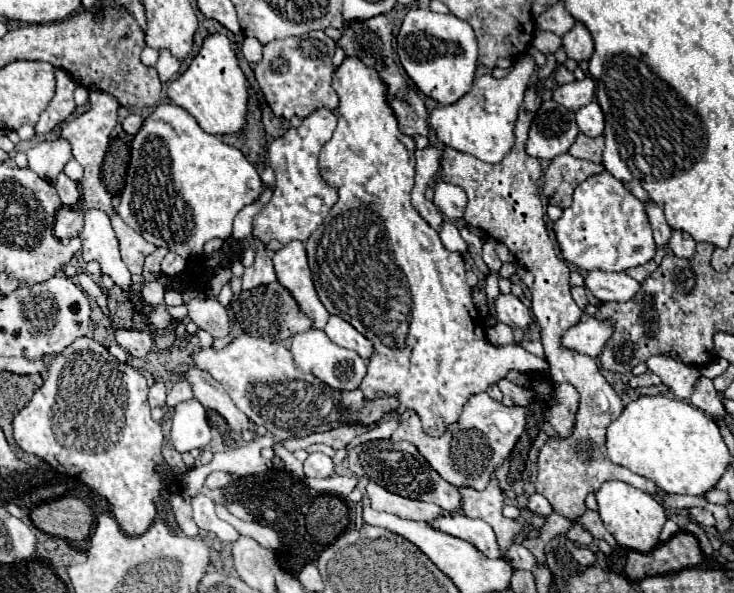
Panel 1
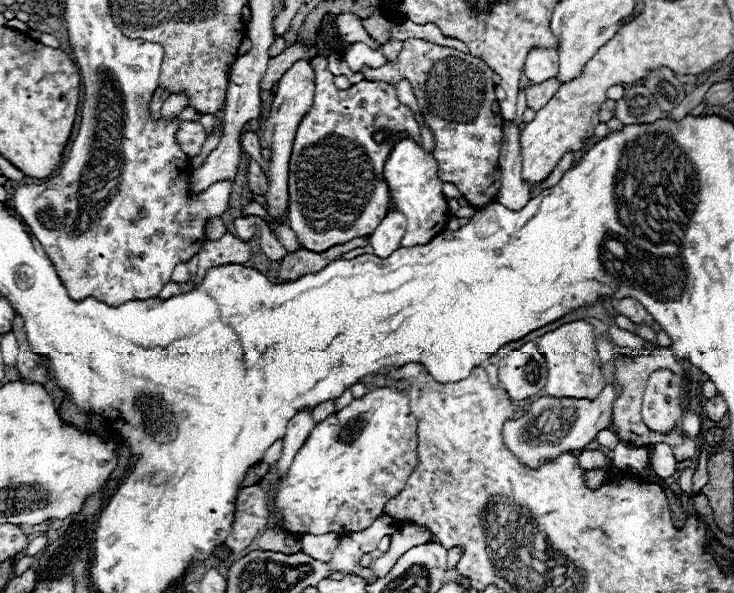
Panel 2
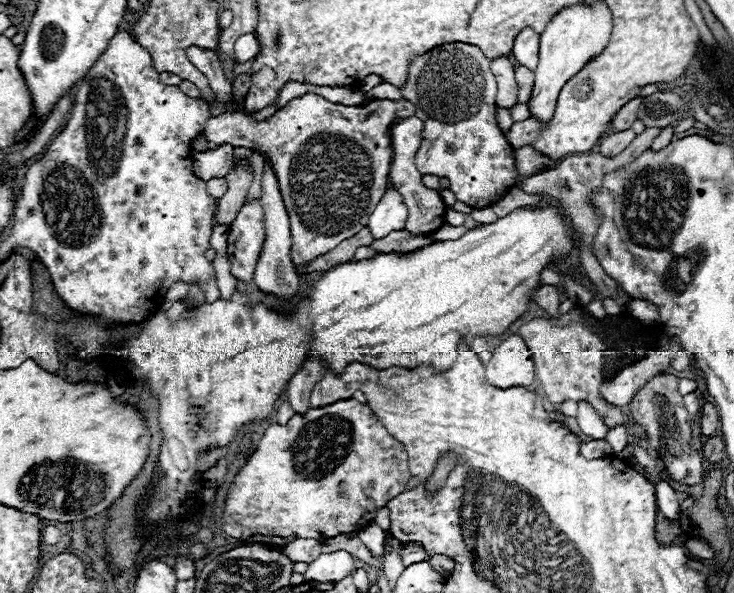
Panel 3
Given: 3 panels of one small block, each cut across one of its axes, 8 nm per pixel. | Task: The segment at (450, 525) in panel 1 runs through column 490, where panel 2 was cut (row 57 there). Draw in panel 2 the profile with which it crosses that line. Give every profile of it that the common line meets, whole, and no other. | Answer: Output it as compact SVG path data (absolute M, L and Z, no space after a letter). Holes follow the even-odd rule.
M532 50L524 64L524 76L534 82L546 82L558 76L558 54L554 50Z

